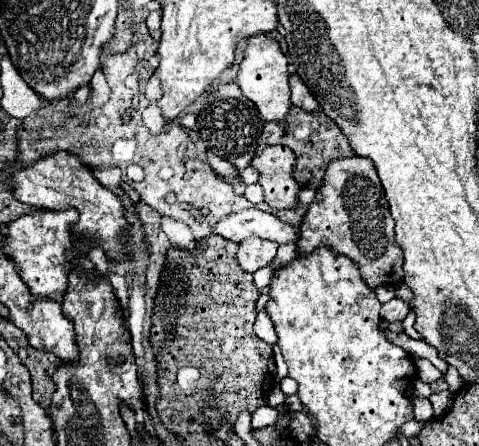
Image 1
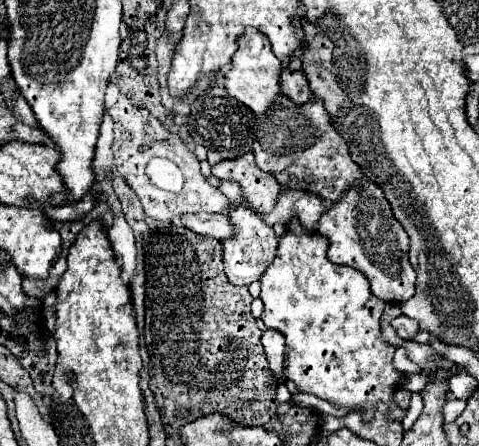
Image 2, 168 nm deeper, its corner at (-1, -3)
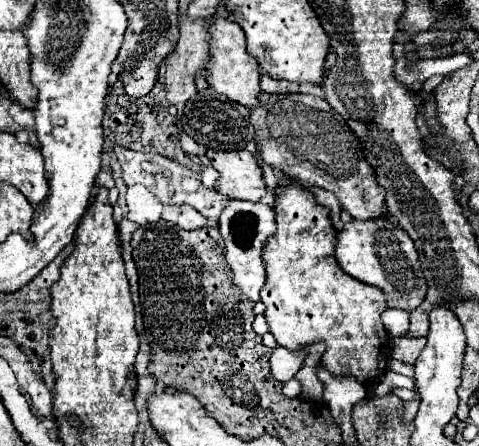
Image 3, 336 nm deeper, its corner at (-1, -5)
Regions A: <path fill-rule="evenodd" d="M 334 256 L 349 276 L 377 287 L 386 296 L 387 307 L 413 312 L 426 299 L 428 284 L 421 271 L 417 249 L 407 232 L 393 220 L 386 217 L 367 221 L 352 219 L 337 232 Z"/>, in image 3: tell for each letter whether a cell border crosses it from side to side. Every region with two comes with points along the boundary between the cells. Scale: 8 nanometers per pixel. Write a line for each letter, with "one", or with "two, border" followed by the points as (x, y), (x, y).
A: one

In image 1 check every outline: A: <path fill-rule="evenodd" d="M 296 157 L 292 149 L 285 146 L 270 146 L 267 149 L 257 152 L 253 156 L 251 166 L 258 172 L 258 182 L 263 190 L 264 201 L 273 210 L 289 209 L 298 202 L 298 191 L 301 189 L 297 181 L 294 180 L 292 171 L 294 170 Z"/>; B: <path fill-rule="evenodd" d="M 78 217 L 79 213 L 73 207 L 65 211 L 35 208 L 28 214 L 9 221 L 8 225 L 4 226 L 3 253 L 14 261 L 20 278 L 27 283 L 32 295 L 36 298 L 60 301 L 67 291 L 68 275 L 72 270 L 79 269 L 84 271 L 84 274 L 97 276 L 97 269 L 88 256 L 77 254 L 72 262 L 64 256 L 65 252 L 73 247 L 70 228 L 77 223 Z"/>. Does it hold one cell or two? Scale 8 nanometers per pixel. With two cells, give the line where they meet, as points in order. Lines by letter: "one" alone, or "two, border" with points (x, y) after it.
A: one
B: one

